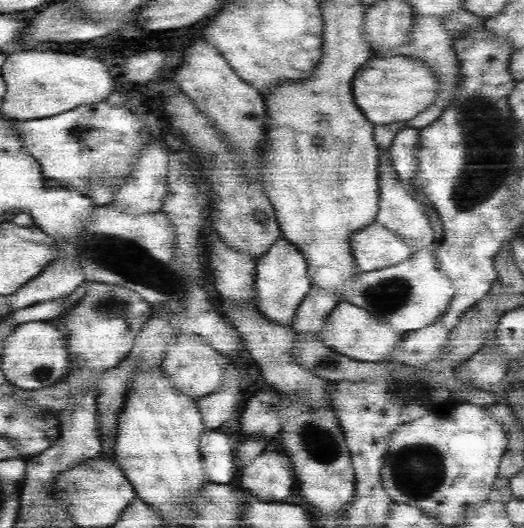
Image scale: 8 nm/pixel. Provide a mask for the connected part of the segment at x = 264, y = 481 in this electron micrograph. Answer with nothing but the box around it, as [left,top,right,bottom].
[241,446,295,502]

